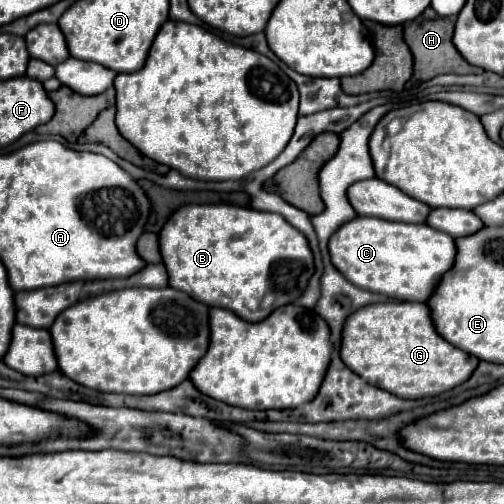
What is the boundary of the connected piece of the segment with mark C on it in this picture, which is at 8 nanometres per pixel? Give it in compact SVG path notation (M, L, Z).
M356 216L348 224L344 224L330 238L328 250L338 270L342 270L342 274L346 274L346 278L350 278L350 282L354 282L356 286L374 290L392 300L408 300L408 302L428 302L442 276L454 266L454 258L456 258L456 242L446 232L434 230L428 224L404 224L404 222L390 222L390 220L368 218L368 216Z

